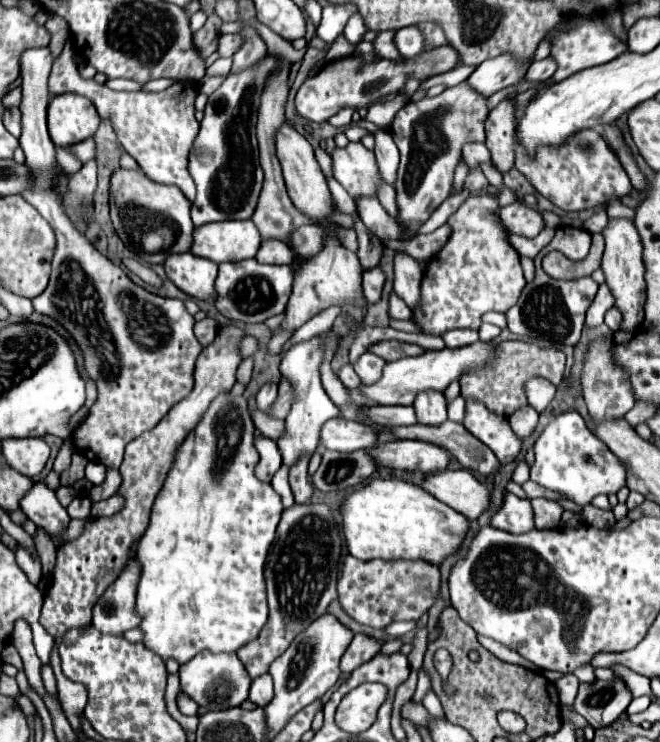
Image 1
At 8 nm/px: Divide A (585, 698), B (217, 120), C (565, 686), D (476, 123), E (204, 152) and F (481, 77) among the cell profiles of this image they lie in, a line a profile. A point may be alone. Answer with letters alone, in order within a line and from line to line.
A
B E
C
D
F

